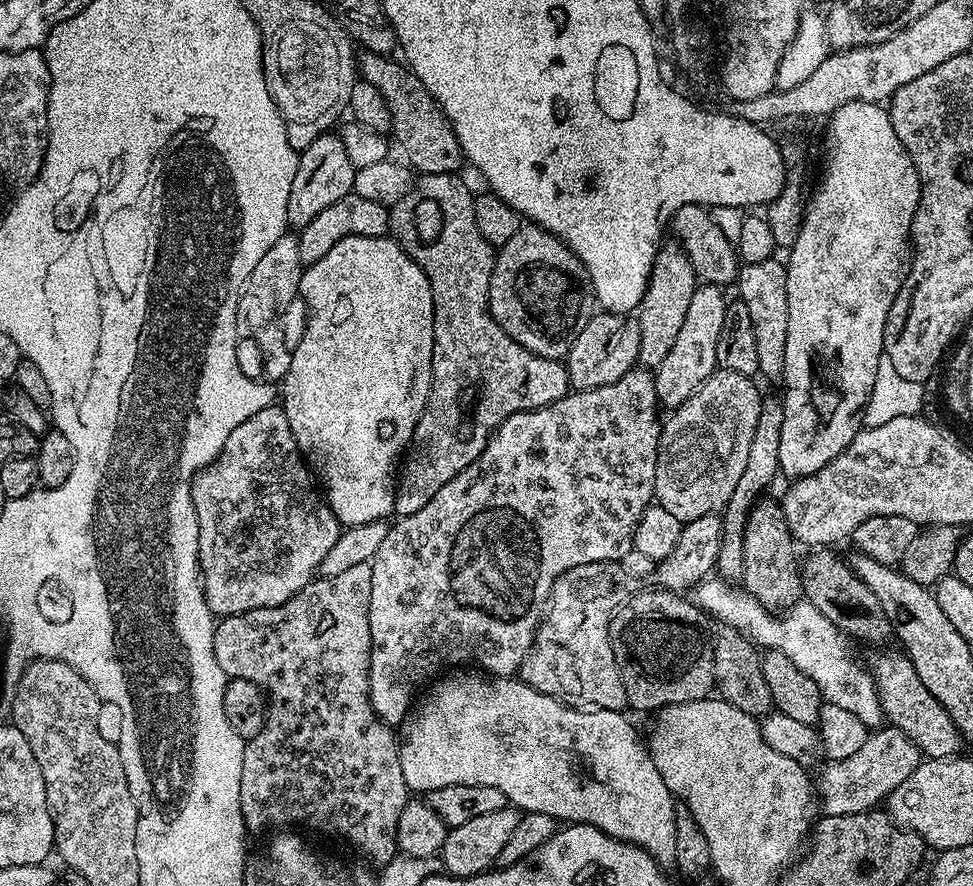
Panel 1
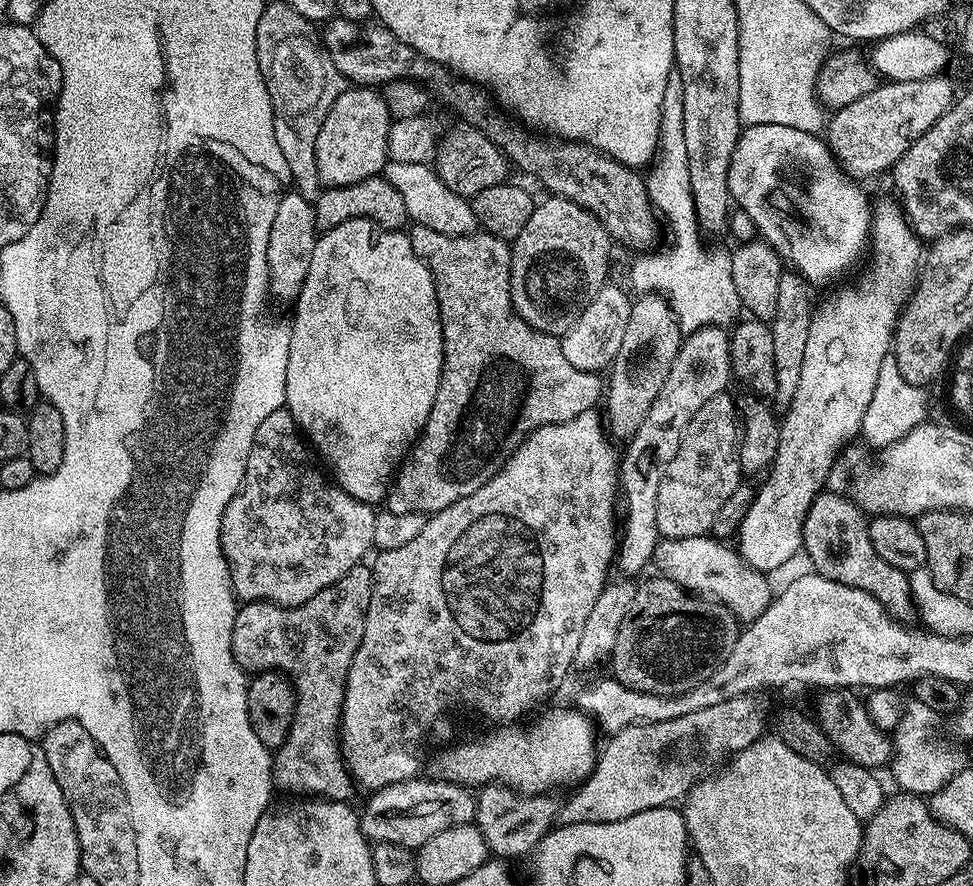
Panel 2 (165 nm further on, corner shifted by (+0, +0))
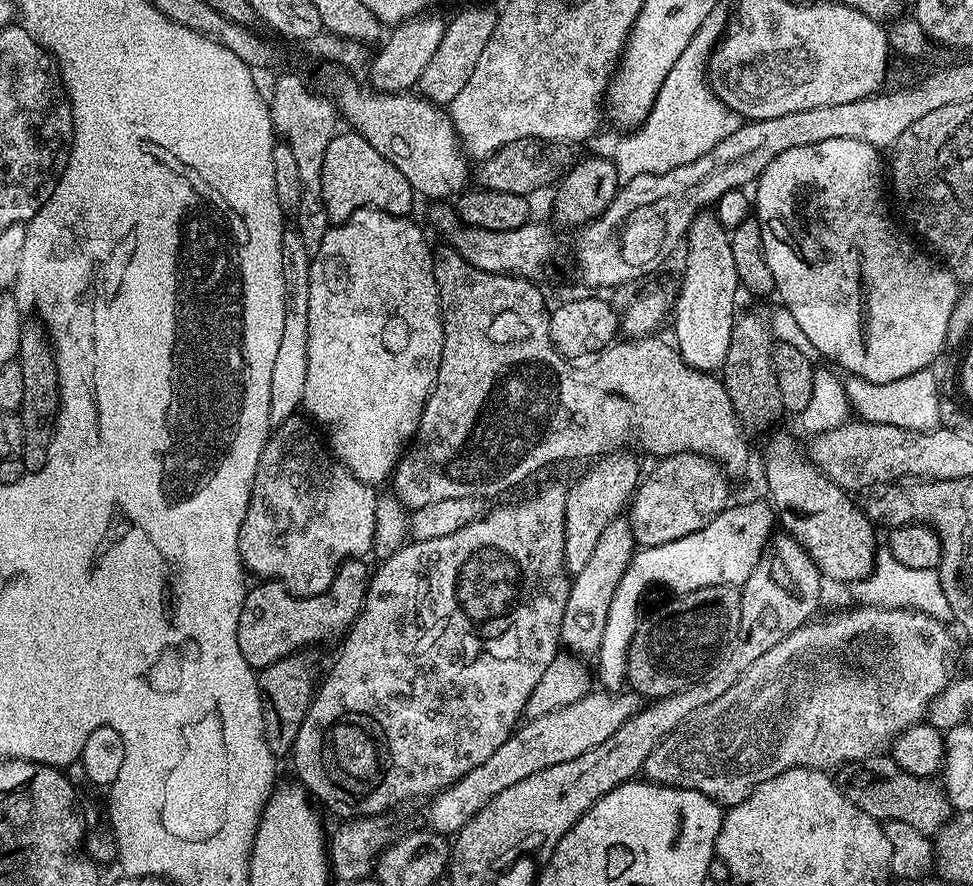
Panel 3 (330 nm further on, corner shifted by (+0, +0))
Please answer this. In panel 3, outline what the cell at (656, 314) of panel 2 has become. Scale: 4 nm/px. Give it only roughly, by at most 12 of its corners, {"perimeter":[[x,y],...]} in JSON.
{"perimeter":[[632,450],[605,452],[567,489],[564,566],[586,566],[642,479]]}

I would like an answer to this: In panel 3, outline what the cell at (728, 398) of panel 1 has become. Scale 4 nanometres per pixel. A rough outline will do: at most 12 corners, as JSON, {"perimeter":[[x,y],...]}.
{"perimeter":[[679,452],[636,485],[640,548],[702,530],[729,503],[711,456]]}

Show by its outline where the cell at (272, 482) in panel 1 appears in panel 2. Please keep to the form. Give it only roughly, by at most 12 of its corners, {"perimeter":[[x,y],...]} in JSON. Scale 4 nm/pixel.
{"perimeter":[[258,426],[220,527],[237,601],[293,608],[373,547],[377,509]]}

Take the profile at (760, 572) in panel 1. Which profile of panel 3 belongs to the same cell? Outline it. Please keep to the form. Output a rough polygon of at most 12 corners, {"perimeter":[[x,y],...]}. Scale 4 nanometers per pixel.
{"perimeter":[[763,315],[732,321],[726,394],[749,433],[782,416]]}

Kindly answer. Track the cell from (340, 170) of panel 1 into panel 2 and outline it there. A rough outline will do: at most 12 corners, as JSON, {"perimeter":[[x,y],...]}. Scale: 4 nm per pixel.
{"perimeter":[[348,86],[318,130],[324,188],[384,171],[392,115]]}

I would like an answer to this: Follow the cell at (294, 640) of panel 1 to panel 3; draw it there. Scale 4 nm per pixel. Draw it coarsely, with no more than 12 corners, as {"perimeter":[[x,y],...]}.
{"perimeter":[[347,560],[317,596],[256,582],[238,614],[254,670],[343,637],[370,568]]}

